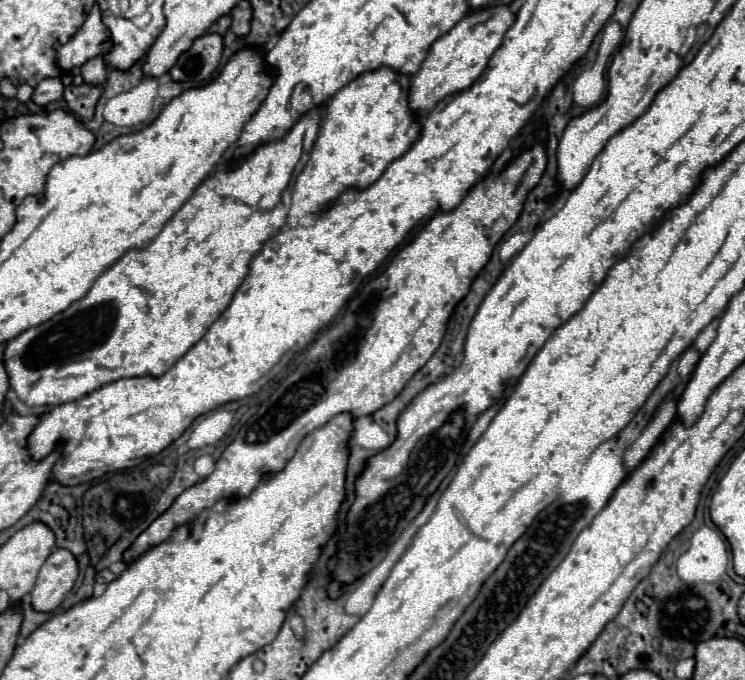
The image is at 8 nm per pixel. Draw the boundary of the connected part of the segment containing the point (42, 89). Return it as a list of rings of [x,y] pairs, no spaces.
[[[59,77],[55,79],[43,79],[43,83],[39,83],[35,87],[35,93],[33,93],[33,101],[37,105],[47,105],[51,101],[57,101],[63,97],[63,83]]]

